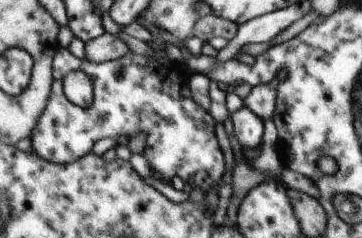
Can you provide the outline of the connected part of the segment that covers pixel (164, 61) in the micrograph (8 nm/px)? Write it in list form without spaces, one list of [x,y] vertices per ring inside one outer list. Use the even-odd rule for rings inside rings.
[[[154,36],[147,44],[153,50],[151,54],[135,54],[128,50],[118,59],[97,64],[72,56],[66,48],[60,48],[51,61],[51,88],[47,105],[29,135],[31,151],[44,161],[62,165],[86,156],[98,139],[110,137],[117,142],[125,142],[142,133],[145,141],[142,153],[150,162],[154,179],[169,185],[172,177],[179,177],[192,189],[198,187],[204,193],[207,189],[214,189],[217,192],[218,183],[220,183],[220,177],[224,171],[224,163],[222,163],[220,149],[216,149],[212,116],[208,110],[200,111],[200,107],[192,101],[190,89],[188,89],[188,79],[191,74],[183,61],[173,61],[166,57],[164,45],[168,43],[164,41],[163,37]],[[72,70],[83,71],[91,81],[93,98],[91,104],[85,108],[68,101],[64,95],[62,78]]]

